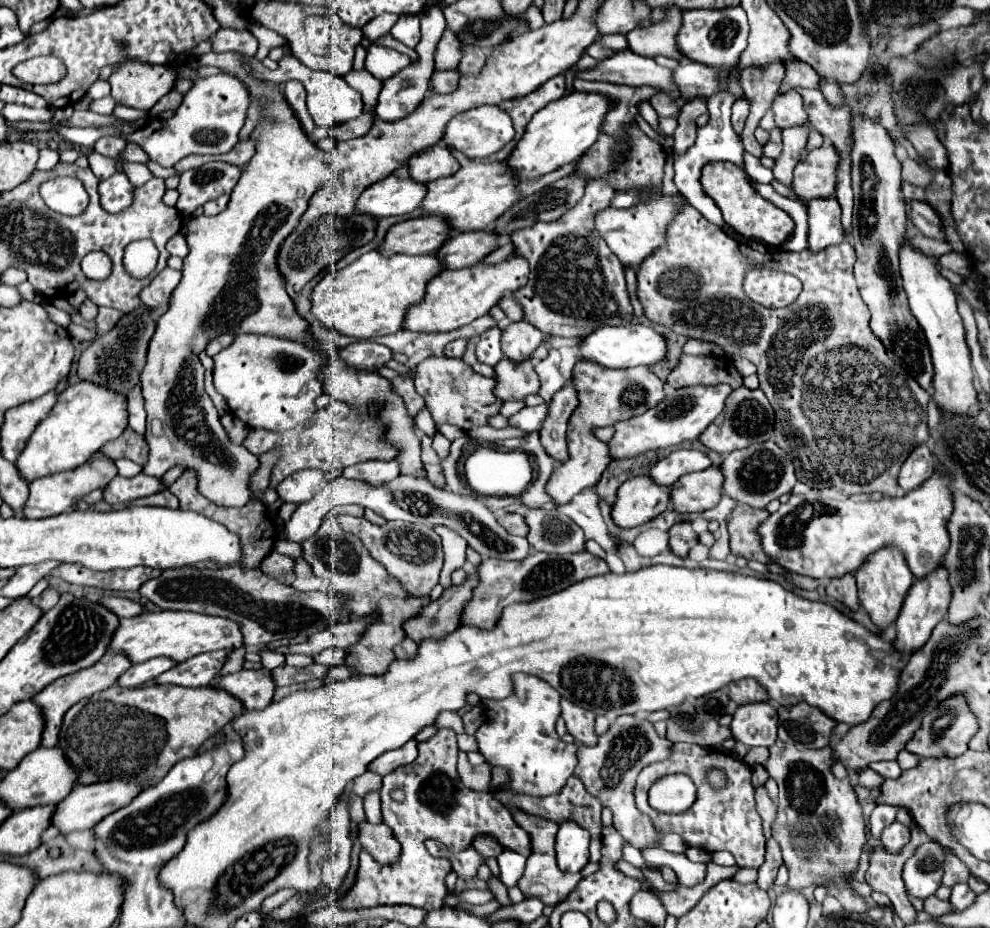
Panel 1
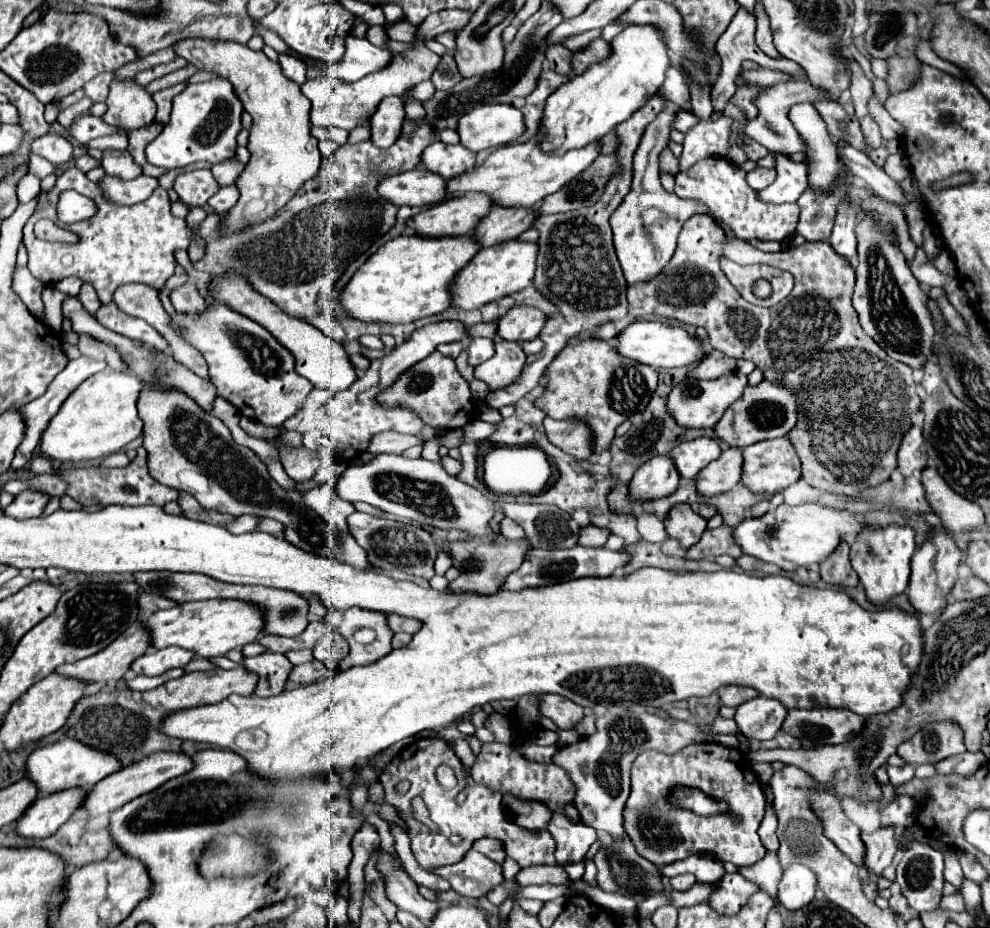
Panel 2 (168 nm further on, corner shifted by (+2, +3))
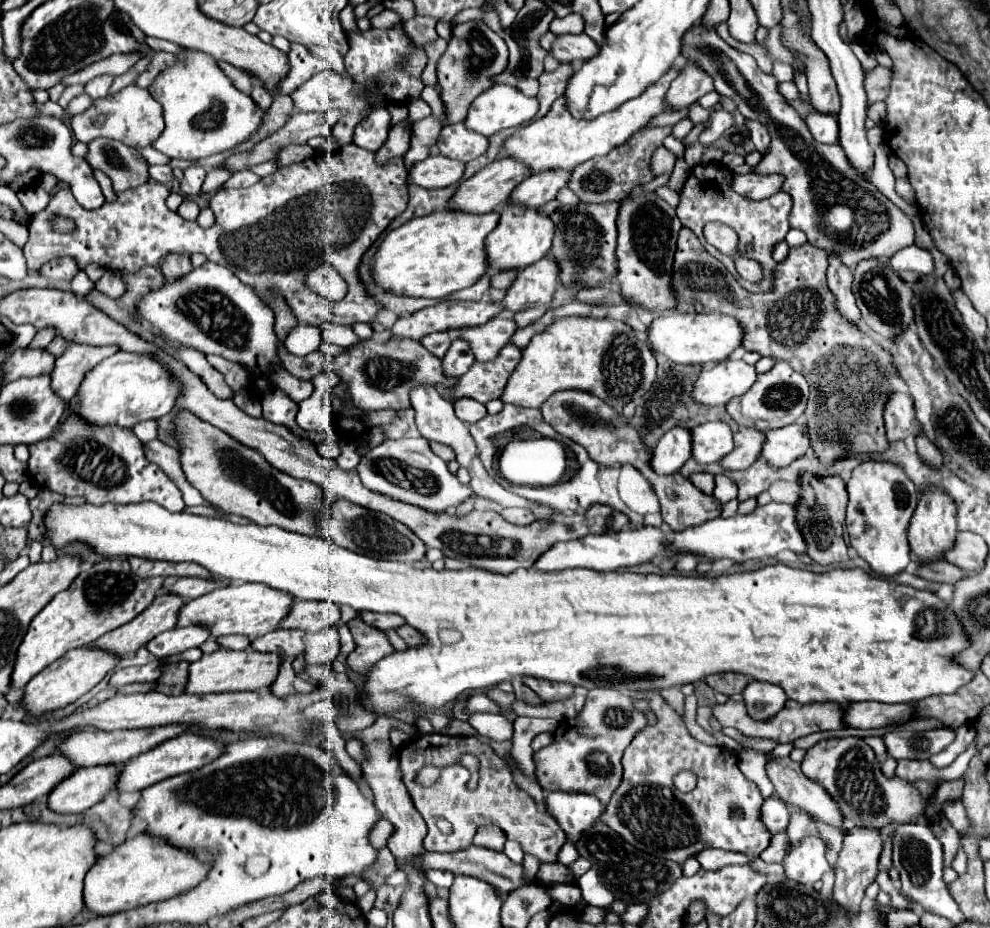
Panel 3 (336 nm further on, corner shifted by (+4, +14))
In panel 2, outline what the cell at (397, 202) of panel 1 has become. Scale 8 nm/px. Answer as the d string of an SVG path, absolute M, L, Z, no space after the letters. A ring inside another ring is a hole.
M413 169L393 177L385 177L379 187L379 195L399 207L411 205L435 205L445 199L445 179L427 169Z

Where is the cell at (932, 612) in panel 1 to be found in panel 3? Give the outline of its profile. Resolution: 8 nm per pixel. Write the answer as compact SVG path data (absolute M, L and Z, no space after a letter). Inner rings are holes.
M931 486L931 490L925 490L921 494L921 500L909 524L909 546L917 564L931 564L943 560L943 554L955 546L955 536L957 536L955 502L951 502L951 498L943 494L943 490L935 490L935 486Z

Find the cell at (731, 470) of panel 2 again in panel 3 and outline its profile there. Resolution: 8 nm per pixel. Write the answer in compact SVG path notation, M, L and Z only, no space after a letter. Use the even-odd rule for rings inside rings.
M739 428L739 432L733 434L733 442L735 442L735 448L731 450L731 454L721 458L719 464L725 470L745 470L759 456L759 450L763 444L763 434L759 434L759 430Z

